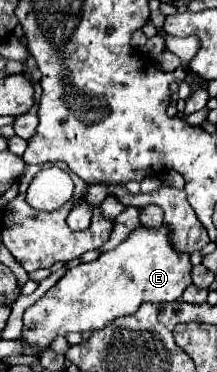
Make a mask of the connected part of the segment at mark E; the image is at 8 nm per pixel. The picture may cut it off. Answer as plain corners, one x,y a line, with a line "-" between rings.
137,228
117,248
99,256
91,264
71,268
47,294
29,306
23,314
23,332
17,340
25,342
25,356
37,356
49,348
55,336
69,332
101,330
115,318
135,314
143,302
173,302
191,284
189,254
177,254
169,242
167,230

